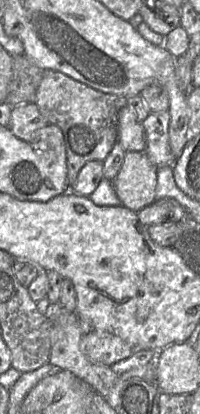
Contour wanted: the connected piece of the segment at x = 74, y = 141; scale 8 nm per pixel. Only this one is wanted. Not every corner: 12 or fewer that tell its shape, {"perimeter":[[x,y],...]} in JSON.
{"perimeter":[[44,70],[34,103],[62,130],[67,182],[117,143],[127,98]]}

